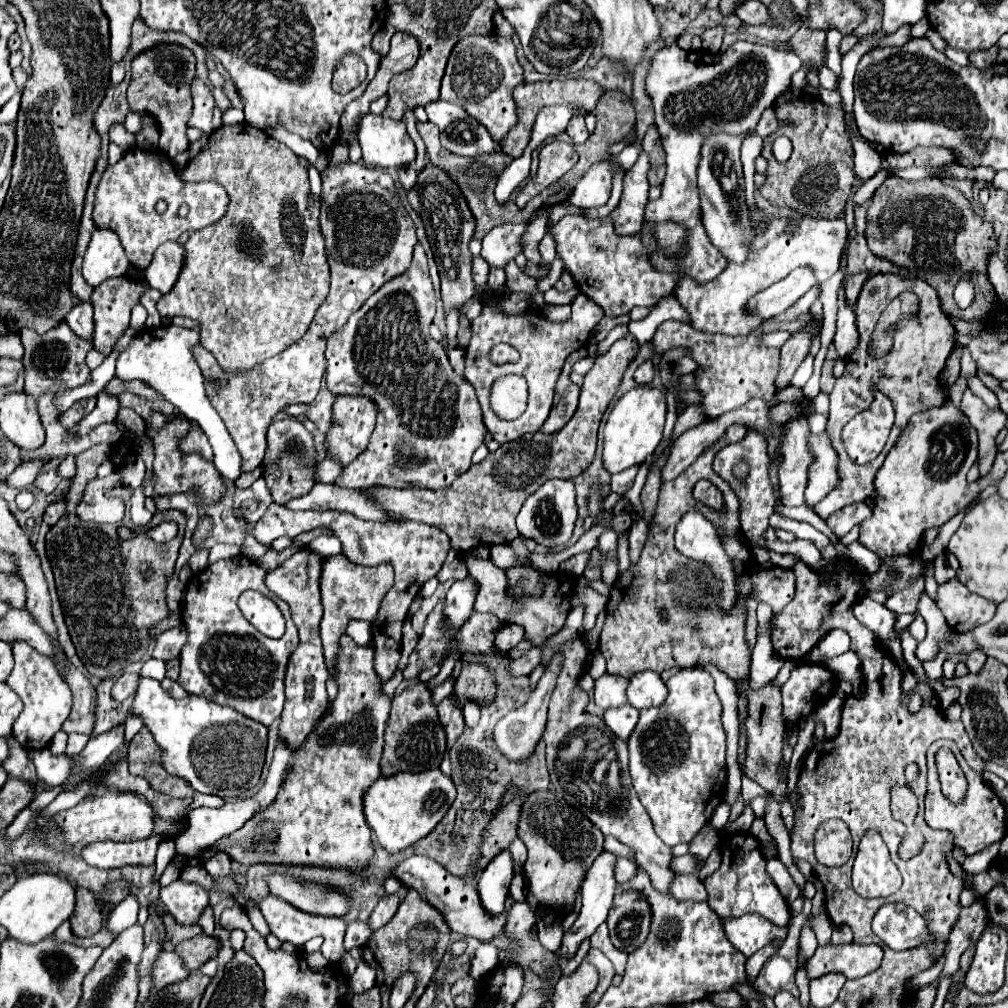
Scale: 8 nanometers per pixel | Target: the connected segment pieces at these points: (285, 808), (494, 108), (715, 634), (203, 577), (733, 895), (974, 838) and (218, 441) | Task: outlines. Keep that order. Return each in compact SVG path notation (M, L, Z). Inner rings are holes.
M348 635L340 641L340 655L338 655L338 697L332 703L332 711L326 719L318 721L314 733L306 739L306 745L294 753L292 769L286 775L286 781L280 787L278 797L272 801L266 813L258 813L252 817L242 829L234 831L228 837L222 837L212 847L202 849L196 857L182 857L174 855L172 863L178 869L204 865L206 859L224 851L232 861L242 865L256 865L256 863L288 863L288 865L318 865L318 867L340 867L340 869L362 869L366 867L368 859L372 857L374 849L370 845L372 831L366 825L366 817L362 813L362 793L382 775L380 773L380 757L384 747L384 729L390 713L390 699L384 695L384 685L378 681L378 675L372 667L372 645L356 645Z
M468 35L460 39L448 59L442 79L440 97L462 105L476 121L490 129L494 141L500 143L506 131L516 123L516 109L512 101L512 89L522 83L522 67L516 59L516 47L510 37L492 35Z
M730 425L726 433L712 447L704 449L704 453L688 469L684 469L674 481L662 485L658 495L658 507L648 523L648 537L640 553L640 559L636 563L630 563L630 567L618 575L610 599L606 603L606 621L600 633L600 653L604 655L608 671L612 675L628 679L642 669L662 673L664 669L672 667L686 669L694 667L694 663L698 661L714 661L730 679L740 683L742 679L748 677L748 657L750 657L750 649L744 639L744 619L746 619L744 601L752 595L758 601L770 603L774 613L782 611L792 601L794 597L792 571L772 567L770 562L761 565L766 571L760 571L752 563L754 559L750 559L742 567L742 551L748 551L748 547L742 543L740 521L738 521L738 499L728 487L728 483L712 471L714 455L722 447L742 441L744 435L746 429L742 425ZM700 479L708 479L722 493L724 507L720 511L710 509L692 497L692 489ZM690 509L702 511L714 523L726 553L730 553L730 557L736 563L738 599L742 603L740 607L734 607L728 615L714 613L714 593L718 593L718 581L714 581L714 577L706 573L706 565L698 565L696 561L682 557L674 549L674 527L680 521L682 513ZM660 607L666 607L668 611L666 623L658 617Z
M236 557L216 561L202 573L190 577L182 607L182 621L188 631L188 639L180 651L178 683L190 695L200 695L218 705L234 707L242 715L268 727L282 713L286 661L290 651L294 651L294 645L298 645L298 629L290 617L290 607L282 599L276 603L286 619L288 633L280 639L260 635L248 625L242 613L238 613L236 603L244 589L256 589L266 597L272 595L264 585L264 575L266 571L248 557Z
M752 833L730 835L720 849L722 849L720 869L704 883L708 891L710 909L714 909L722 919L740 917L744 913L758 913L764 919L772 921L774 925L786 927L790 921L788 903L784 901L778 887L766 873L766 859L760 853L760 843L752 837Z
M938 739L930 745L928 749L928 791L926 791L926 811L924 811L924 819L926 823L932 827L932 829L944 829L944 831L950 831L954 835L952 843L954 847L958 847L964 855L974 855L974 853L980 853L984 849L988 849L992 843L998 843L1004 839L1006 835L1006 809L1000 801L1000 797L984 783L982 775L974 769L968 767L968 763L964 761L962 753L958 751L956 743L954 741L948 741L948 739ZM940 747L948 747L956 757L958 757L958 763L964 771L964 777L968 781L968 789L966 789L966 795L964 799L952 803L944 797L942 789L940 789L940 783L938 783L938 771L936 771L936 751Z
M176 325L168 327L156 327L156 329L144 329L138 337L130 341L130 345L118 353L116 357L116 377L120 381L142 381L144 385L152 387L164 401L172 403L182 415L188 415L192 421L198 421L202 431L206 433L212 449L214 449L214 465L216 469L236 481L240 471L240 457L234 449L234 441L230 441L230 435L226 433L226 427L222 425L222 419L218 413L214 413L214 407L210 401L206 401L204 393L204 377L200 373L198 363L194 361L192 347L198 345L198 327L184 329Z

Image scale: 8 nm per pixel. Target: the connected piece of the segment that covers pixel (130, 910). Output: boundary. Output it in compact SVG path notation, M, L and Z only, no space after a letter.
M130 895L126 897L126 901L122 901L110 911L110 917L106 919L104 925L112 933L122 933L130 925L134 925L136 919L138 919L138 899L136 895Z

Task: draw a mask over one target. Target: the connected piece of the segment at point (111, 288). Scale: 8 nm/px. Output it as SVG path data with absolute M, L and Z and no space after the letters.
M116 277L114 281L104 281L98 289L92 293L92 305L94 305L94 333L92 333L92 347L100 351L104 357L108 357L118 343L118 337L128 329L130 323L130 311L134 305L138 305L140 295L148 289L144 281L132 281L128 277Z

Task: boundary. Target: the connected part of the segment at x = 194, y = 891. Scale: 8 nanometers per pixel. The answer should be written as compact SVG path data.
M176 879L160 891L160 901L176 923L192 925L198 921L204 907L208 907L208 891L198 883Z

